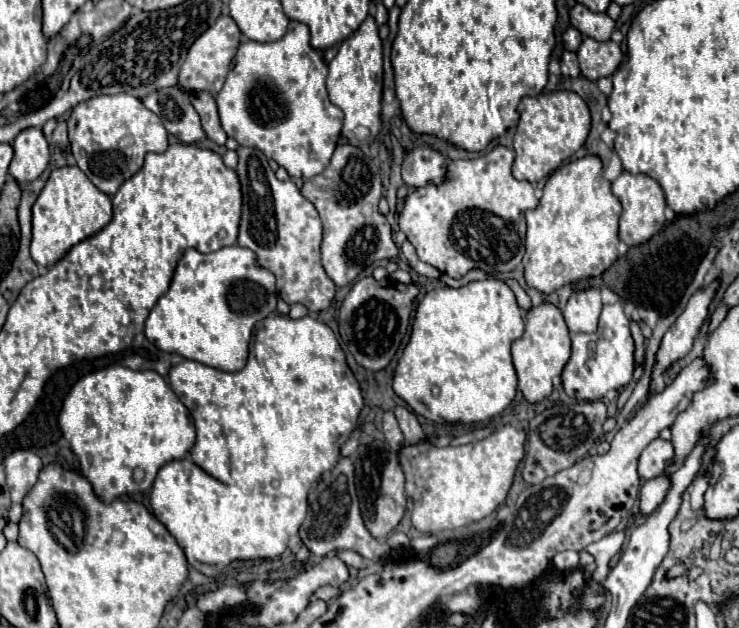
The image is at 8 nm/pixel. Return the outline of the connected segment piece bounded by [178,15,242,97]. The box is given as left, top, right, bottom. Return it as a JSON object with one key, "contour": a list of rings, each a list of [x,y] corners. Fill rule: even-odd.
{"contour":[[[220,15],[218,21],[196,39],[196,43],[188,49],[186,61],[182,63],[180,69],[180,77],[178,77],[178,85],[190,93],[198,93],[198,91],[208,91],[212,97],[216,97],[220,93],[220,87],[224,85],[226,73],[230,71],[230,63],[236,55],[236,47],[240,47],[242,43],[242,33],[238,29],[238,25],[234,23],[232,17],[228,15]]]}

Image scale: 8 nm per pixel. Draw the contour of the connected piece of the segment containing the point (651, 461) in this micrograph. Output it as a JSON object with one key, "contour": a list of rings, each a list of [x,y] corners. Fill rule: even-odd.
{"contour":[[[654,439],[640,455],[638,461],[638,475],[642,479],[654,479],[656,475],[664,475],[666,465],[672,463],[674,459],[674,447],[670,441],[664,439]]]}

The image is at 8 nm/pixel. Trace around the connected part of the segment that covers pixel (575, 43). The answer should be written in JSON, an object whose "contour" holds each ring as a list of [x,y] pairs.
{"contour":[[[568,27],[566,33],[562,35],[562,39],[564,39],[564,45],[566,45],[568,51],[578,51],[578,47],[580,47],[580,43],[582,43],[582,35],[580,35],[580,31],[576,31],[574,27]]]}

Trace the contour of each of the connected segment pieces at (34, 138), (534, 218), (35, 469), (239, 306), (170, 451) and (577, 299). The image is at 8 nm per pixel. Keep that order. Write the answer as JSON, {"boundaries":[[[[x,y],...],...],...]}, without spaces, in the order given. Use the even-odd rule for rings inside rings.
{"boundaries":[[[[38,127],[22,129],[14,139],[14,159],[10,163],[10,175],[18,181],[34,181],[50,163],[50,145]]],[[[586,155],[582,159],[570,161],[562,167],[558,167],[550,179],[544,185],[544,195],[538,203],[536,209],[526,211],[526,223],[528,223],[528,233],[526,233],[526,253],[522,259],[524,265],[524,279],[528,287],[536,289],[538,293],[552,293],[568,283],[588,279],[588,277],[598,277],[618,257],[618,217],[622,213],[620,201],[612,195],[610,191],[610,181],[604,179],[602,173],[602,163],[594,155]]],[[[20,449],[20,451],[10,453],[4,459],[4,467],[6,467],[6,479],[8,479],[10,493],[12,493],[12,501],[22,503],[24,495],[38,481],[38,475],[44,467],[42,459],[28,449]]],[[[238,245],[222,247],[216,253],[188,249],[176,267],[170,289],[150,311],[144,333],[152,345],[166,353],[178,353],[184,359],[192,359],[220,371],[240,371],[248,359],[254,325],[266,317],[266,301],[270,315],[276,311],[276,277],[268,269],[256,265],[256,255],[250,249]]],[[[114,365],[114,367],[108,367],[108,369],[100,369],[100,371],[94,371],[94,373],[86,375],[86,377],[82,377],[82,379],[70,389],[68,397],[64,399],[64,405],[62,405],[62,411],[60,411],[60,417],[58,417],[58,425],[60,425],[62,433],[64,433],[64,439],[70,443],[72,453],[74,453],[74,455],[78,457],[78,461],[80,461],[80,471],[82,471],[82,475],[90,481],[90,485],[92,485],[92,489],[94,489],[96,497],[98,497],[102,503],[112,503],[112,501],[116,501],[120,495],[144,493],[146,489],[152,487],[152,483],[154,483],[158,471],[160,471],[166,463],[176,461],[176,459],[184,459],[184,457],[188,455],[188,451],[194,447],[194,443],[196,443],[196,429],[194,429],[194,423],[190,421],[188,409],[186,409],[184,403],[180,403],[180,399],[170,391],[170,387],[166,385],[166,381],[164,381],[156,371],[132,371],[132,369],[126,369],[126,367],[122,367],[122,365]],[[136,467],[144,469],[144,479],[142,479],[140,483],[134,483],[134,481],[132,481],[132,471],[134,471]]],[[[586,289],[574,293],[564,307],[564,321],[570,333],[592,333],[598,327],[602,311],[602,299],[598,289]]]]}

